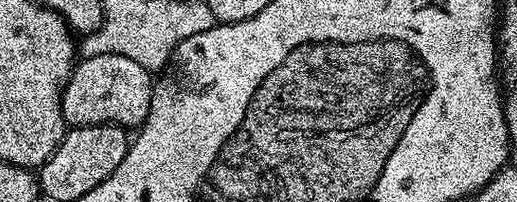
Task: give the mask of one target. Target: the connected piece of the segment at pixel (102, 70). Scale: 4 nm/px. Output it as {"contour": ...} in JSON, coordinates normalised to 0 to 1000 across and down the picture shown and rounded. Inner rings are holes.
{"contour":[[[199,262],[162,282],[153,312],[141,317],[139,366],[132,376],[116,495],[124,614],[132,629],[236,619],[242,644],[261,644],[279,614],[282,569],[290,569],[296,416],[298,381],[290,347],[244,292],[244,272]]]}

